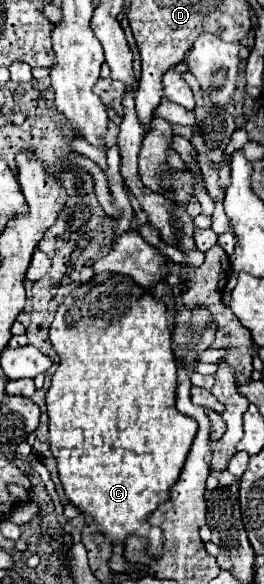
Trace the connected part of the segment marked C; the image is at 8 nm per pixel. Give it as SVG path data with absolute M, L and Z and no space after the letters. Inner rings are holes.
M104 272L104 274L96 274L92 280L82 282L76 290L72 290L64 298L64 302L58 306L56 318L50 326L50 342L60 358L60 364L52 376L52 386L46 394L46 404L48 404L48 418L50 418L50 450L58 462L58 472L60 472L60 482L64 486L64 492L66 492L68 500L82 514L92 516L98 522L104 536L110 538L112 544L124 546L124 540L128 536L144 536L150 540L148 554L152 554L152 556L160 556L160 552L162 552L162 530L150 526L146 518L148 518L148 514L152 514L156 510L158 504L168 500L168 490L178 480L182 466L186 462L188 450L190 450L192 440L198 430L198 426L196 426L196 422L192 422L192 418L188 418L176 410L176 358L172 352L172 340L170 340L172 332L170 332L167 312L168 308L164 306L164 302L152 298L152 292L142 288L140 284L132 282L132 278L128 278L124 274Z

